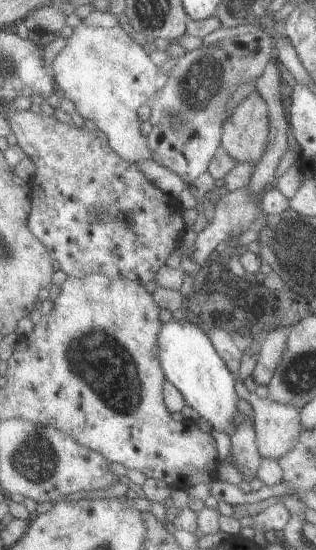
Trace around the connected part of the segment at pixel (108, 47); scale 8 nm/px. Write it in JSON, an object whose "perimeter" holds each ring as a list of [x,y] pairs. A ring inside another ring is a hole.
{"perimeter":[[[82,22],[72,28],[63,48],[55,55],[49,66],[57,90],[63,98],[73,104],[75,114],[85,120],[91,120],[96,128],[106,136],[108,147],[119,158],[127,162],[150,159],[150,150],[146,145],[146,136],[139,131],[138,108],[149,102],[158,89],[162,75],[157,66],[143,51],[143,47],[123,31],[121,25],[115,27],[91,27]]]}

